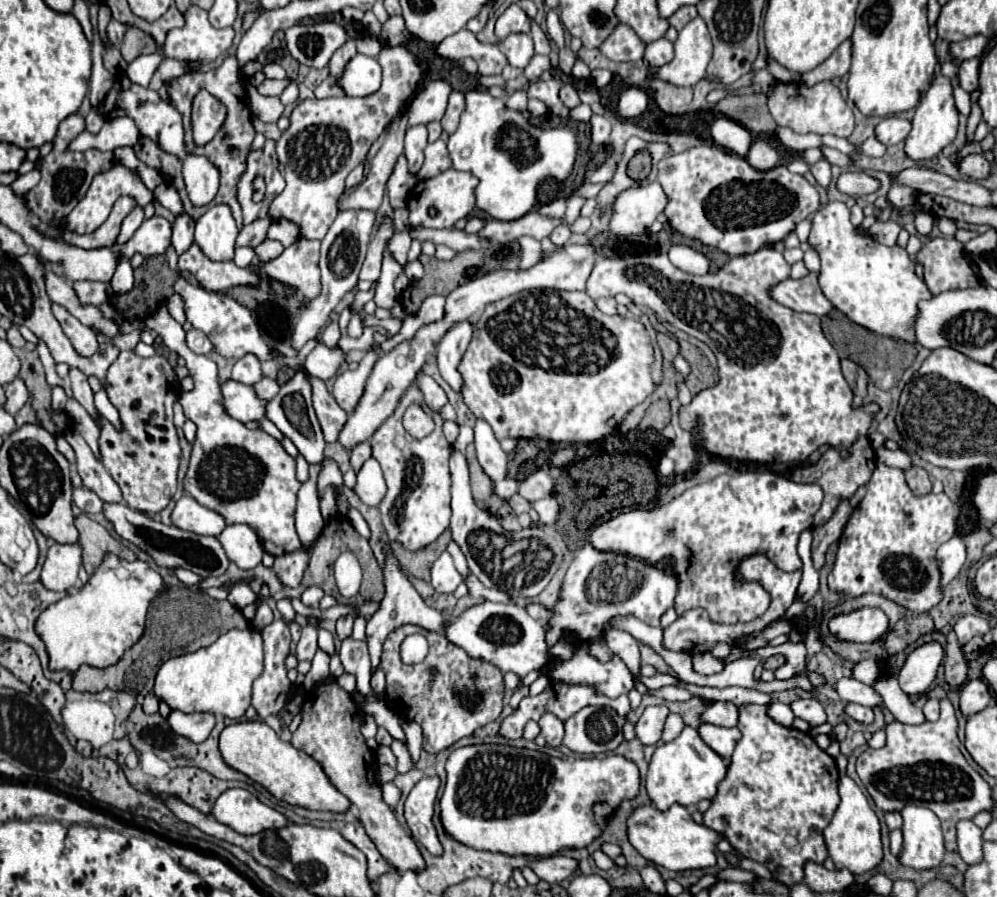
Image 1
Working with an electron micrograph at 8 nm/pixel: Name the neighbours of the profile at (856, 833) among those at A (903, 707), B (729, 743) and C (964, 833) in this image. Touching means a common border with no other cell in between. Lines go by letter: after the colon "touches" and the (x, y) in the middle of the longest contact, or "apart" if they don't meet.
A: apart
B: apart
C: apart

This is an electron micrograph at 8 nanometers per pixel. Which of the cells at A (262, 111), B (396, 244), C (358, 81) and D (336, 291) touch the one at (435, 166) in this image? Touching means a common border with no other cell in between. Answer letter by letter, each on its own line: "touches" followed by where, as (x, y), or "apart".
A: apart
B: apart
C: apart
D: apart

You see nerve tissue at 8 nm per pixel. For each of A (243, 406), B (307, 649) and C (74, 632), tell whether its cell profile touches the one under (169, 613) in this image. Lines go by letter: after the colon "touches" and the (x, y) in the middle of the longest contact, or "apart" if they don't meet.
A: apart
B: apart
C: touches (130, 646)

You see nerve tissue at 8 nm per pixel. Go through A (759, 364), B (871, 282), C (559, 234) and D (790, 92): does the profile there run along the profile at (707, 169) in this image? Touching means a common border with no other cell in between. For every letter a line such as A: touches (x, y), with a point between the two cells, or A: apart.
A: touches (746, 253)
B: touches (816, 211)
C: apart
D: apart

